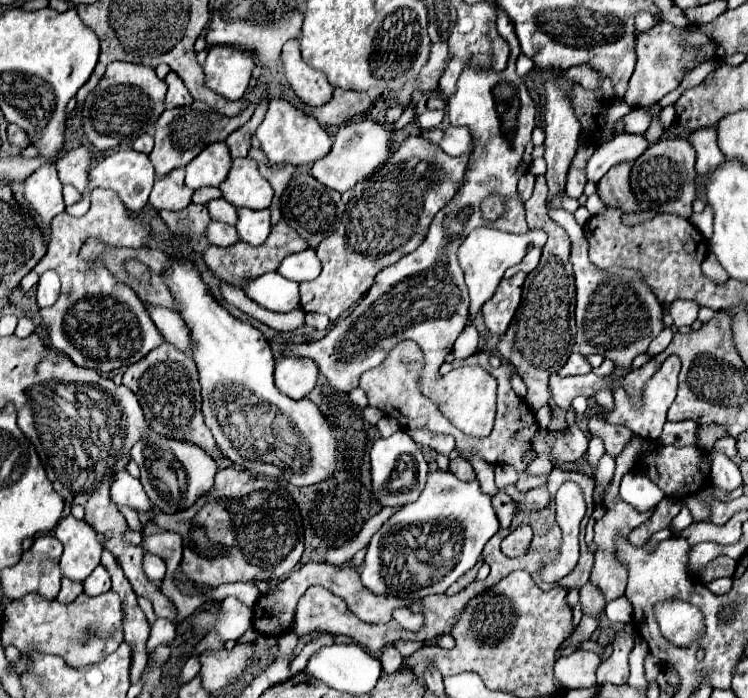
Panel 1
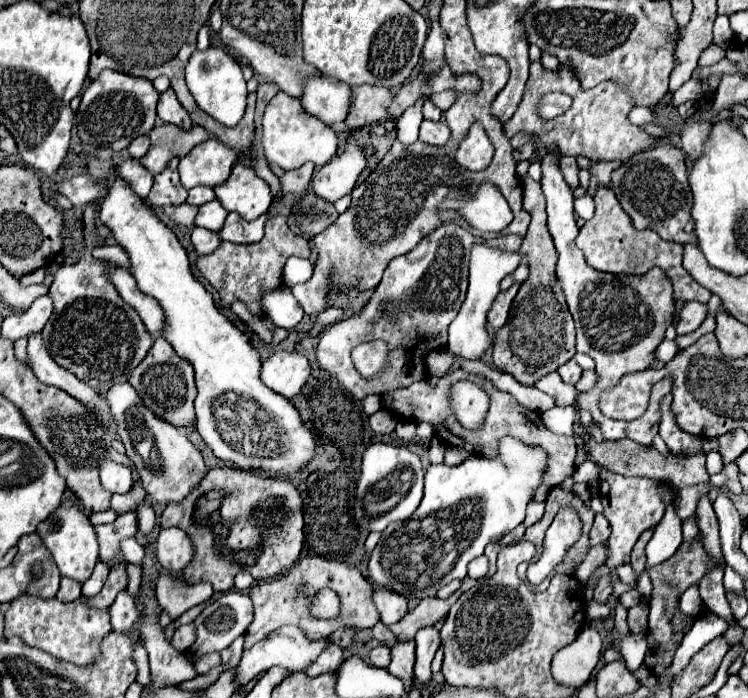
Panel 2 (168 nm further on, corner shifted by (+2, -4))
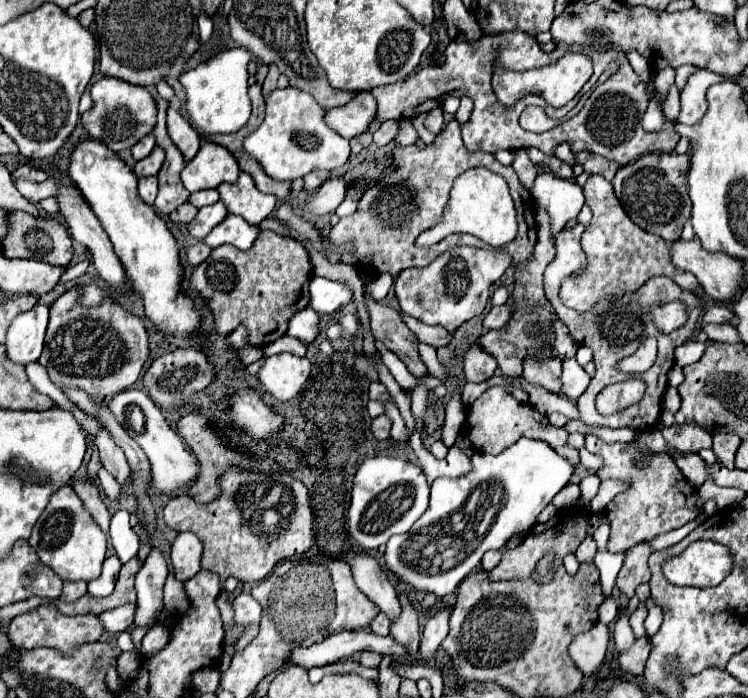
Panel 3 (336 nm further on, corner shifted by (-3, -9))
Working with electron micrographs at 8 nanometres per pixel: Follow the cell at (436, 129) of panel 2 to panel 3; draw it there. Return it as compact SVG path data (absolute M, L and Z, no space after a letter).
M432 109L428 115L426 115L426 121L424 121L424 127L430 131L430 133L434 133L434 135L438 135L440 131L442 131L442 127L444 127L444 119L442 119L442 111L440 109Z

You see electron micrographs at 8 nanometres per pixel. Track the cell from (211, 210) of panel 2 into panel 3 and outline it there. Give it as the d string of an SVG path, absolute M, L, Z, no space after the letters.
M222 201L208 205L208 207L202 207L198 211L198 215L194 217L194 221L188 223L188 231L192 237L204 239L216 225L220 225L226 219L226 215L228 215L228 209Z

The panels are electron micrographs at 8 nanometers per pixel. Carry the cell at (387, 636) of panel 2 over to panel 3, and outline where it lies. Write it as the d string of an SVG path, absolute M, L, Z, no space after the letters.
M380 613L380 615L378 615L374 621L372 621L370 629L372 629L376 635L382 635L382 637L386 637L386 635L390 633L390 621L388 621L388 617L386 617L384 613Z

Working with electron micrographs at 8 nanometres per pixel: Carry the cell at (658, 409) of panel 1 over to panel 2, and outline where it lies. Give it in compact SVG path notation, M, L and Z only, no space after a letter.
M547 154L541 160L541 164L543 164L541 186L547 198L547 216L549 216L547 226L559 256L555 274L563 286L569 312L577 326L577 352L583 352L595 360L595 372L599 376L595 386L589 392L581 392L577 396L577 406L593 414L593 420L599 422L599 428L607 440L629 438L649 446L653 438L659 434L659 418L661 418L659 400L671 392L669 378L663 378L653 386L647 412L635 418L631 424L619 424L619 420L605 418L597 406L597 400L599 394L603 390L613 388L623 374L653 368L655 350L663 342L665 330L675 316L675 298L673 298L671 280L661 268L651 268L641 276L595 272L595 268L591 268L585 262L583 252L575 246L575 236L579 228L575 224L575 214L573 214L573 190L567 186L563 174L559 172L557 156Z

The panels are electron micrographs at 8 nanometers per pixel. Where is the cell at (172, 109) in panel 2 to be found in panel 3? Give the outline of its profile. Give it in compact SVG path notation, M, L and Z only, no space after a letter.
M168 107L168 135L174 145L182 151L186 161L190 161L198 153L200 137L176 107Z

